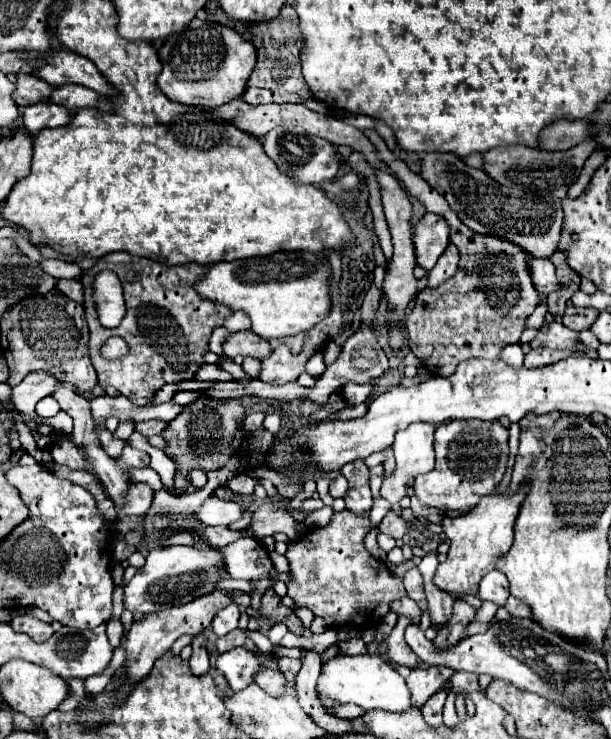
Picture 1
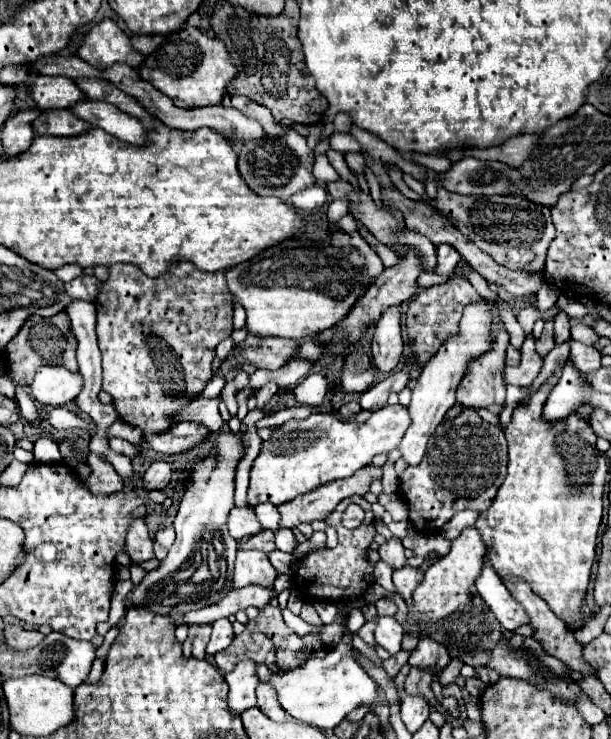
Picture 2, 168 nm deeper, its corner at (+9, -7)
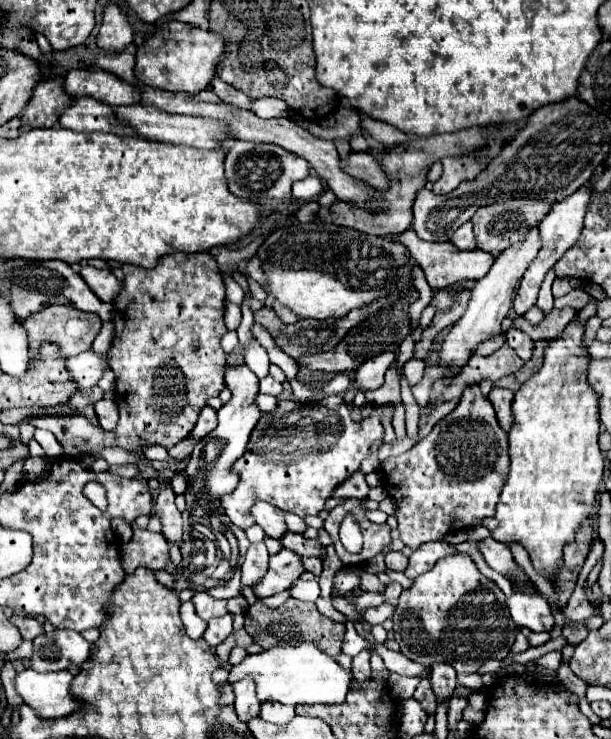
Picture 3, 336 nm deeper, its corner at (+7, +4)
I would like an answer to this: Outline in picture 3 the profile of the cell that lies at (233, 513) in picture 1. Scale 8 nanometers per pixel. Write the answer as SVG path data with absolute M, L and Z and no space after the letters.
M259 501L255 505L255 509L251 509L251 515L255 517L257 525L261 525L261 529L265 531L267 537L273 537L279 541L285 533L289 533L287 523L285 523L285 513L271 503Z

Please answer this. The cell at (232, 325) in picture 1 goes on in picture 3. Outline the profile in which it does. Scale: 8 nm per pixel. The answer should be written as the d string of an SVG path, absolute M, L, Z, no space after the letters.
M221 273L223 275L223 283L225 283L225 287L227 287L227 295L225 295L225 299L227 301L231 301L231 303L237 303L237 305L241 305L241 301L243 301L243 289L233 281L233 277L229 277L227 273Z

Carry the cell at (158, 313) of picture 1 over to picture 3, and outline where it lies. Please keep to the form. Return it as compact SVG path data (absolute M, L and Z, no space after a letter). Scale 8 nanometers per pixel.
M177 253L159 261L155 269L143 269L137 265L123 265L125 281L123 293L113 303L113 323L115 339L111 347L111 369L115 373L115 401L121 411L119 425L115 431L104 431L100 426L92 425L85 415L39 415L31 417L29 423L35 427L49 429L55 433L57 441L63 447L61 457L79 457L99 453L101 447L121 447L127 451L143 451L147 445L161 445L171 449L181 443L193 431L201 409L207 405L207 399L217 397L225 389L223 369L225 369L225 351L219 341L227 333L223 323L225 309L225 285L219 275L215 259L207 253Z

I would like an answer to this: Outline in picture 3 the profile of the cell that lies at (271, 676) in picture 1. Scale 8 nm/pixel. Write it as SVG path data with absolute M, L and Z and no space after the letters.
M263 703L261 705L261 719L269 721L269 723L289 723L295 717L295 711L291 705L283 705L283 703Z

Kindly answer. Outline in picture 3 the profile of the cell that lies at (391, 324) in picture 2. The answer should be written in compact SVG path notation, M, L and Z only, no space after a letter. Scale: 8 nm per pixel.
M383 353L379 357L373 357L365 361L357 371L355 371L355 383L353 388L344 394L345 404L349 404L357 391L373 391L379 389L385 381L385 371L395 363L395 353Z

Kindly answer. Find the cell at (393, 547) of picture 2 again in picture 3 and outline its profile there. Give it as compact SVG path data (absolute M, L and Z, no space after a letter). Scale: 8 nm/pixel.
M389 553L385 557L385 563L391 571L405 571L407 569L407 557L403 553Z

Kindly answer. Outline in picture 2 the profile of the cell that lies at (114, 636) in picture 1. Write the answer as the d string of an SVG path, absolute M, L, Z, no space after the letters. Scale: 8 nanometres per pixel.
M97 658L97 660L93 662L93 666L91 666L91 672L89 672L85 684L95 684L95 682L99 682L99 680L101 680L101 674L103 674L103 668L105 668L103 658Z

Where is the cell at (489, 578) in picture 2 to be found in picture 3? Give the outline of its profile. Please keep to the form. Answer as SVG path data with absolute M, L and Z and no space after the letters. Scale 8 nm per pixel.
M513 591L507 599L507 607L517 627L527 627L535 633L551 631L555 627L551 607L541 595L523 595Z

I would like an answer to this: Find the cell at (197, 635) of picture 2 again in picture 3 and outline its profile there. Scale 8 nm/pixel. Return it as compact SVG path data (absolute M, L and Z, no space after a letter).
M195 593L193 597L197 615L205 621L213 619L213 617L221 617L227 613L227 601L225 599L213 599L209 593Z

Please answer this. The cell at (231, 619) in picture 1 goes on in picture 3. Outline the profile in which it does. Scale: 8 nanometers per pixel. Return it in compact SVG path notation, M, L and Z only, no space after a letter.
M227 613L223 617L217 617L217 619L211 619L205 633L203 633L203 639L207 641L209 647L217 647L233 631L231 625L233 625L233 615L231 613Z

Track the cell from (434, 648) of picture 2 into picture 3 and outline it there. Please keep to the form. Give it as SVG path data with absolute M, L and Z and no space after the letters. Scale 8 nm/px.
M433 665L433 671L431 671L431 687L433 687L433 693L437 697L437 703L443 703L447 701L455 687L457 687L457 681L455 681L455 669L451 669L451 665Z

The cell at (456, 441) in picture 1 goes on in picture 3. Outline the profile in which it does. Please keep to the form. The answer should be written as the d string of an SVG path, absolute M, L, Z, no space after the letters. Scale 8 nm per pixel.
M471 383L465 387L459 405L443 417L425 439L421 439L411 451L383 461L379 471L385 473L385 489L397 503L395 517L399 521L399 533L405 547L415 551L427 541L443 541L447 533L473 529L481 525L483 519L493 517L501 489L507 481L507 451L507 433L499 427L491 401L479 391L477 383Z

